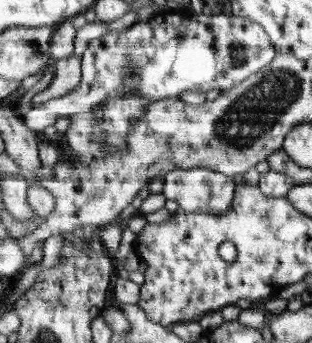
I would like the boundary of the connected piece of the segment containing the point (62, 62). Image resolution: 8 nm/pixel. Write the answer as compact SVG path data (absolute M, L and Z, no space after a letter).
M72 52L68 57L55 60L53 65L53 78L46 89L36 93L32 103L44 104L50 100L58 99L80 86L81 57Z

